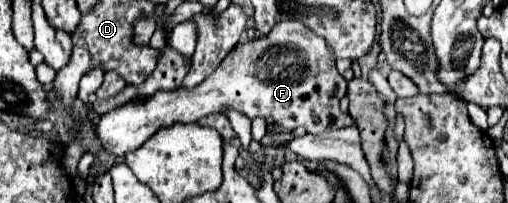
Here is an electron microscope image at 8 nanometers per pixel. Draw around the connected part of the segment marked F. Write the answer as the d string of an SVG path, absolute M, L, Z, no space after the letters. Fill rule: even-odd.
M281 21L265 37L239 43L221 61L221 65L203 83L193 89L179 87L175 91L157 91L143 103L125 103L99 121L95 133L97 143L113 155L125 155L141 147L161 127L173 123L195 123L211 113L235 109L249 119L271 117L283 129L305 127L317 135L349 127L355 121L343 113L339 101L347 93L347 81L337 73L335 55L323 37L315 35L301 21Z

